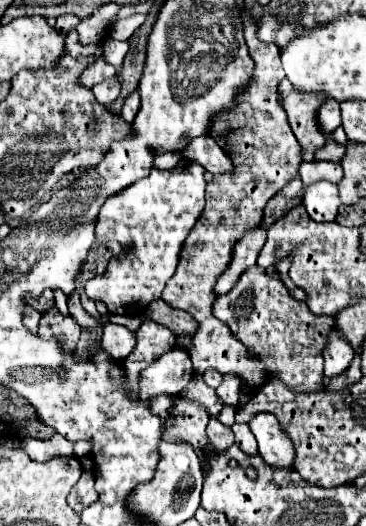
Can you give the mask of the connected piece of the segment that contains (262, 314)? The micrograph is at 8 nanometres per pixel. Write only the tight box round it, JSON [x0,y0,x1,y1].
[215,266,335,394]

